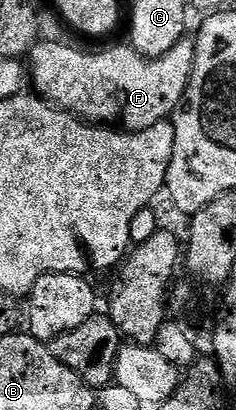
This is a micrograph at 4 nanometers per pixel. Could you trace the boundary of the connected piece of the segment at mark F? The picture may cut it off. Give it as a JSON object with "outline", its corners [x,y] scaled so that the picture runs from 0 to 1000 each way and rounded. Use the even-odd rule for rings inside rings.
{"outline":[[[788,93],[763,98],[708,132],[691,132],[665,146],[627,146],[619,137],[593,137],[555,112],[530,117],[445,117],[432,127],[339,127],[292,107],[237,107],[208,98],[140,110],[136,127],[114,146],[131,159],[131,215],[157,234],[195,251],[263,273],[292,273],[326,290],[373,298],[394,307],[479,307],[492,293],[517,293],[525,320],[602,322],[674,298],[716,293],[767,244],[784,237],[784,222],[801,207],[809,171],[826,141],[826,112],[818,98]]]}

